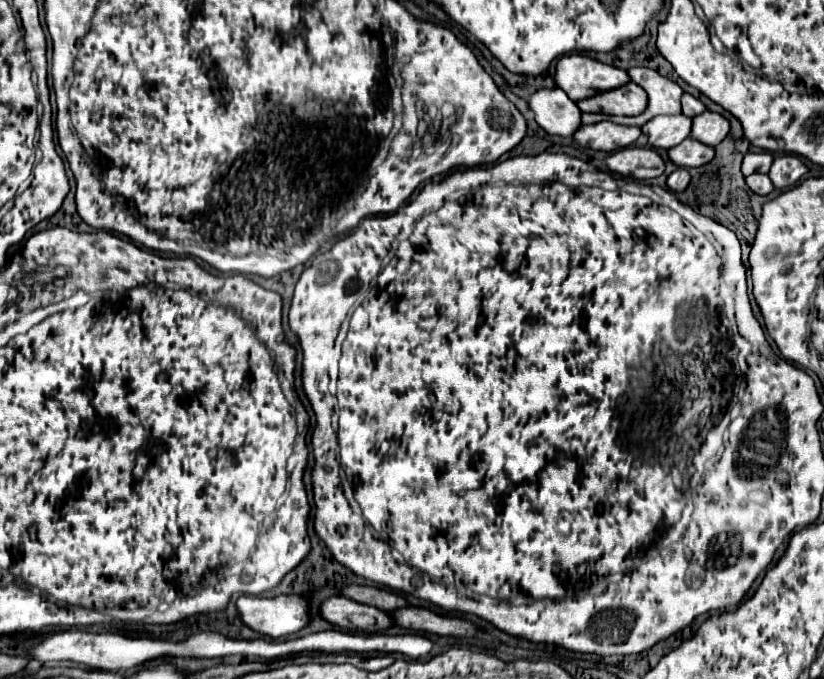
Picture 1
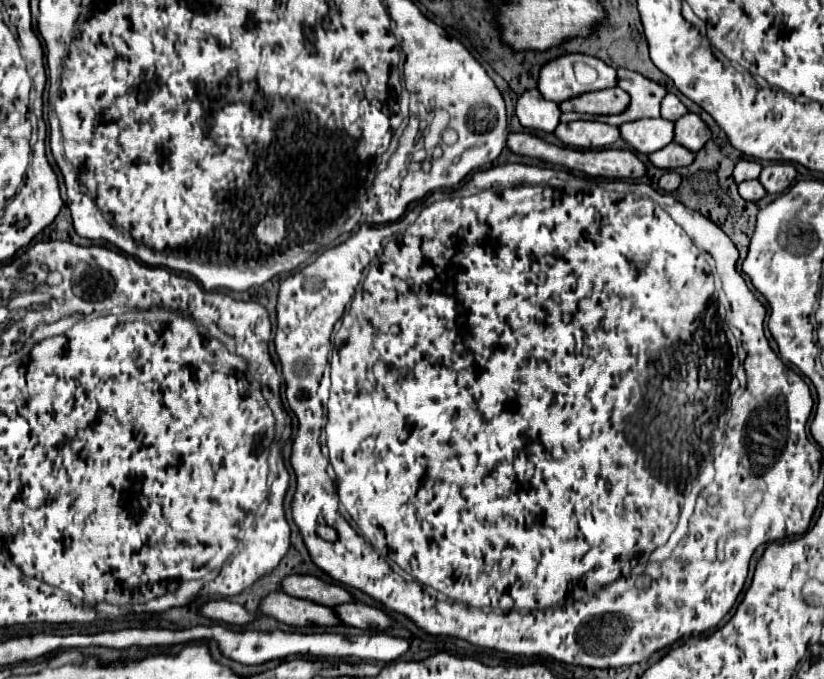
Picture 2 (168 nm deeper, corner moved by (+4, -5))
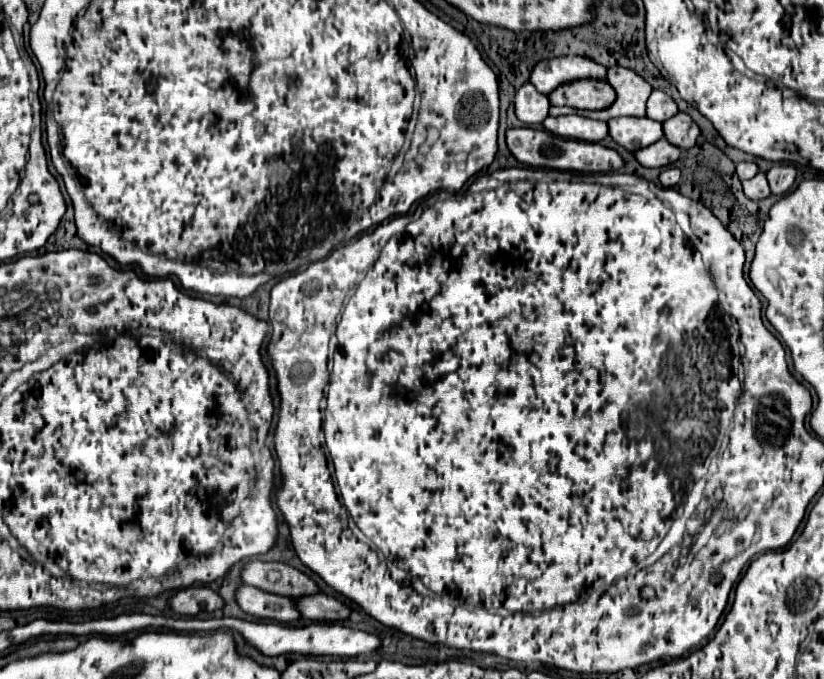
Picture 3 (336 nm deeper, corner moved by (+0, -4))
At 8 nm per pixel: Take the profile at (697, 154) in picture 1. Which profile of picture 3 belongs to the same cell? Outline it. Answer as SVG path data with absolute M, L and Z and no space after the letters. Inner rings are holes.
M661 138L659 142L647 146L647 148L641 148L641 150L635 150L635 158L641 166L645 168L667 168L671 166L673 162L677 162L679 158L679 148L677 146L671 146L665 138Z

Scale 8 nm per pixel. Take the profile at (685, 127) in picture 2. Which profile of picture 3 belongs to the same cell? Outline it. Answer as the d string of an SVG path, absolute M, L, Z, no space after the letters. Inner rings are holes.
M679 112L673 118L663 122L663 134L665 134L665 140L669 140L673 146L683 150L683 148L695 146L701 130L697 128L697 124L691 120L689 114Z

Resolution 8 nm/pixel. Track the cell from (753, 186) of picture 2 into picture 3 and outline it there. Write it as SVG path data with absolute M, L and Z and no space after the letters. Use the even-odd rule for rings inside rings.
M759 172L757 176L753 176L751 180L745 180L743 182L743 192L749 200L763 200L771 194L769 190L769 184L767 184L767 178L763 172Z

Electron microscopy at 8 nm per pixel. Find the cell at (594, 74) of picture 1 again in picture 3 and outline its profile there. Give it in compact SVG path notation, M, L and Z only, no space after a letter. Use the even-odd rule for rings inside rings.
M551 58L535 64L529 82L541 92L541 94L551 94L555 86L561 86L563 82L569 80L579 80L579 78L605 78L607 68L597 66L589 58Z

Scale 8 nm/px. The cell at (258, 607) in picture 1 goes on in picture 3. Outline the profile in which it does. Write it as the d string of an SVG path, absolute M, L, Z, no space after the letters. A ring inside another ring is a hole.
M205 586L183 588L169 598L169 608L181 616L197 616L201 612L213 612L223 606L223 600L217 592Z

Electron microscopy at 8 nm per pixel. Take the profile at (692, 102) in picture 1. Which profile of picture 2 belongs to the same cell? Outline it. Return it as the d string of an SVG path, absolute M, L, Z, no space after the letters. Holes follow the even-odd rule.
M667 93L667 97L663 99L663 107L661 107L661 117L663 119L669 119L669 121L677 121L679 117L687 115L689 109L679 101L677 95L673 93Z

